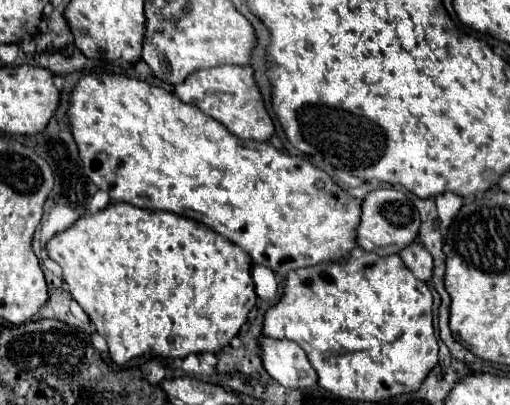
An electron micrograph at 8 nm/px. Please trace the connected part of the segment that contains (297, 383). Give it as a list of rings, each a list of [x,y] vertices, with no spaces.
[[[260,336],[258,346],[264,370],[282,386],[314,388],[318,384],[314,368],[310,366],[304,350],[296,342]]]

